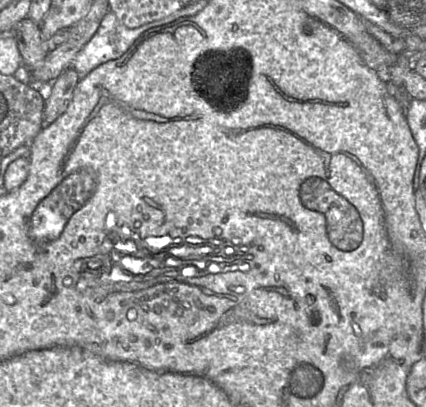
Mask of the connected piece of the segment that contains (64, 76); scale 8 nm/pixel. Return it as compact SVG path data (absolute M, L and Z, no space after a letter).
M68 67L49 87L44 109L44 124L49 125L62 115L73 96L80 78L73 67Z

